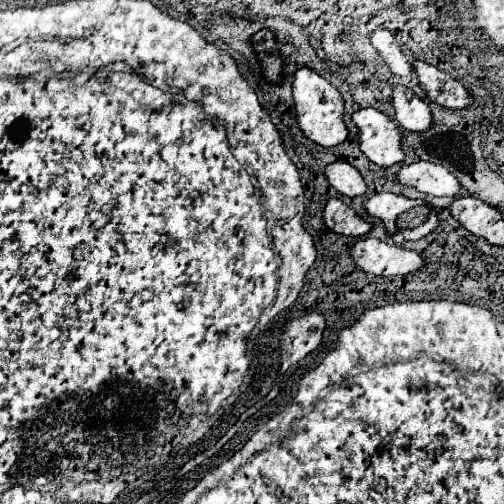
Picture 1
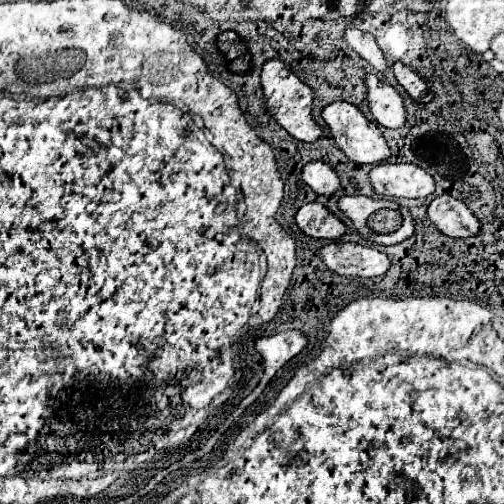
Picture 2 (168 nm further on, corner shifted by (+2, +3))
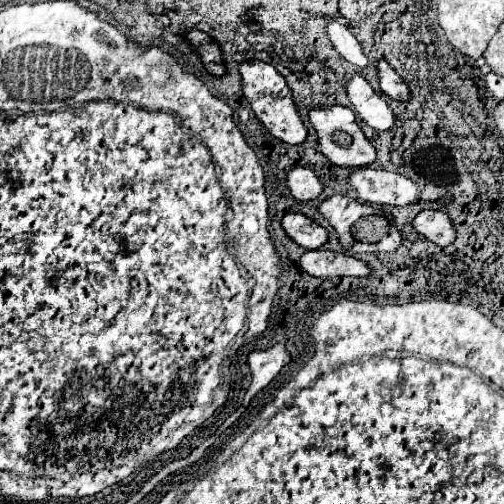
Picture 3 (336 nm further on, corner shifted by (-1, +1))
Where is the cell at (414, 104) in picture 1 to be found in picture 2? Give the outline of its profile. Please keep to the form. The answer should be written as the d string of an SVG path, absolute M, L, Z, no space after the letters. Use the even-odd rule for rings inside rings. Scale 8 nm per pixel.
M376 74L364 76L366 84L366 100L368 108L374 116L374 122L384 128L400 128L406 122L406 110L402 104L402 96L388 84L380 82Z

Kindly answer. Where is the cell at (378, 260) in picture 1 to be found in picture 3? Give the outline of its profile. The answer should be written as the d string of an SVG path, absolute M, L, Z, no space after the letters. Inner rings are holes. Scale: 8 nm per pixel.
M309 250L301 256L299 266L317 278L333 278L333 276L367 276L371 274L371 266L365 260L349 256L345 252L335 250Z

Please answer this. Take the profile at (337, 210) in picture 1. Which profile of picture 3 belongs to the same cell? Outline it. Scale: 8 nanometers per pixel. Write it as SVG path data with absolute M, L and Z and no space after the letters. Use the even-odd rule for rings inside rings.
M289 212L283 216L281 226L289 234L291 240L295 240L299 246L303 246L307 250L321 248L327 242L327 230L305 214L291 214Z

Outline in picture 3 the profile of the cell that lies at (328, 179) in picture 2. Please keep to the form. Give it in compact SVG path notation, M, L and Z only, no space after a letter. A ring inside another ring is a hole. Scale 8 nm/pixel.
M297 166L287 174L287 188L291 190L293 198L299 202L307 202L319 198L323 192L323 182L315 176L315 172L307 166Z

